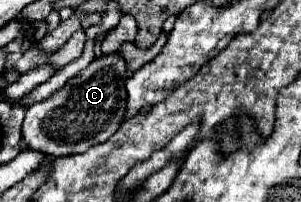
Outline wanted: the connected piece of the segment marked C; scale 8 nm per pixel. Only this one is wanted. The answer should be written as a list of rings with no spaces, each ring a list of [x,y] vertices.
[[[120,53],[94,59],[52,97],[30,105],[22,123],[22,139],[30,149],[52,157],[84,153],[88,147],[110,139],[126,115],[126,61]]]

